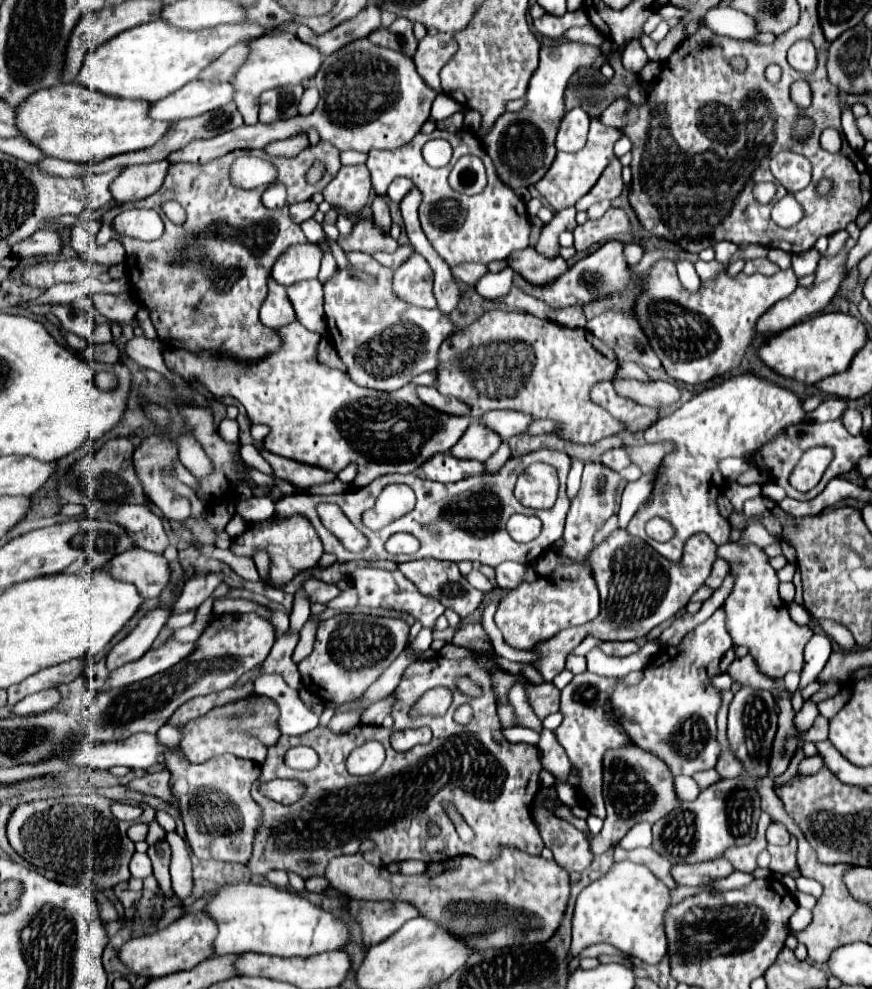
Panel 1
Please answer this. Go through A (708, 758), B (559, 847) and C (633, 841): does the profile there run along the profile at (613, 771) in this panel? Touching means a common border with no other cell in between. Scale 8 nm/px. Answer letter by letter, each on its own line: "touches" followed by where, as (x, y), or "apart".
A: touches (657, 756)
B: touches (589, 846)
C: touches (633, 827)

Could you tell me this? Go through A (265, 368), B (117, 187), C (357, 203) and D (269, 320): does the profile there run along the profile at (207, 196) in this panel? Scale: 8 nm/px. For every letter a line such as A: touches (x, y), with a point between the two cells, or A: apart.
A: touches (230, 354)
B: touches (150, 194)
C: touches (331, 179)
D: touches (262, 304)

